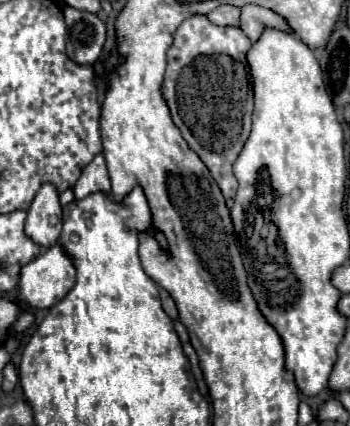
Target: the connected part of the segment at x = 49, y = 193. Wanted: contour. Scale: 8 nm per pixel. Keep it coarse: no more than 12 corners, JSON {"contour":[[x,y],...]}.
{"contour":[[51,184],[37,192],[25,234],[43,250],[59,242],[63,208]]}

